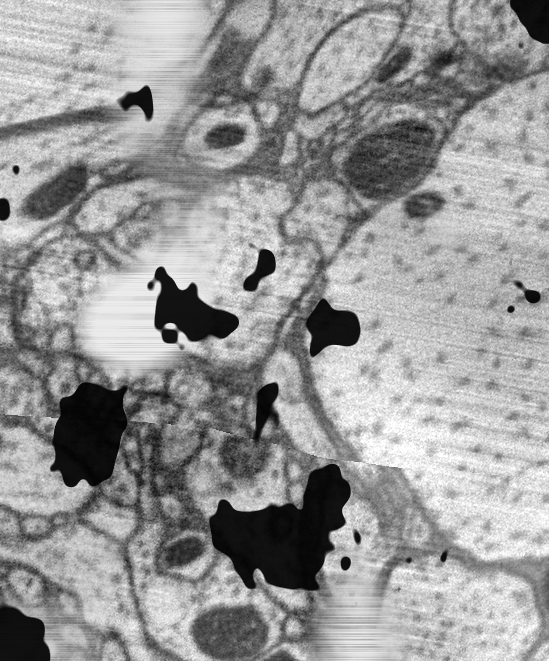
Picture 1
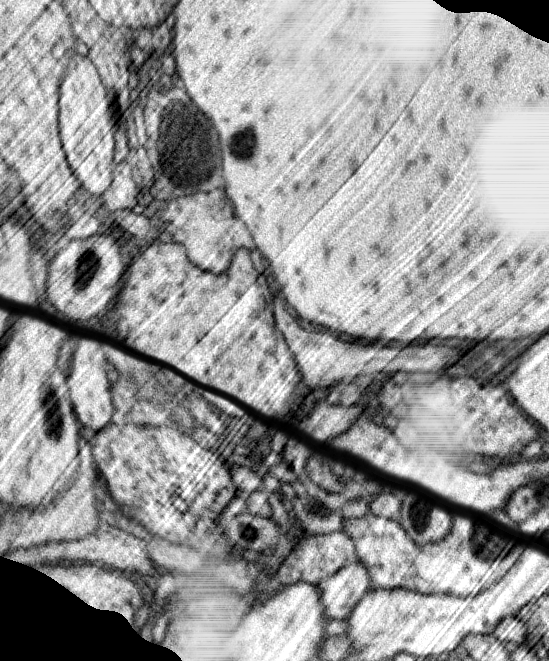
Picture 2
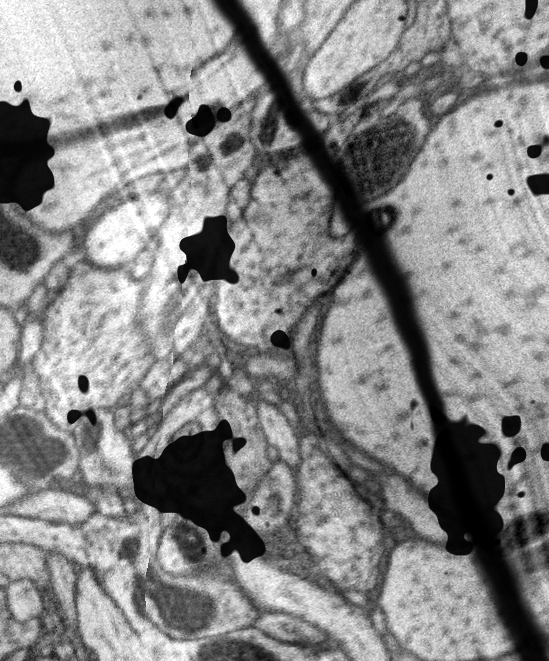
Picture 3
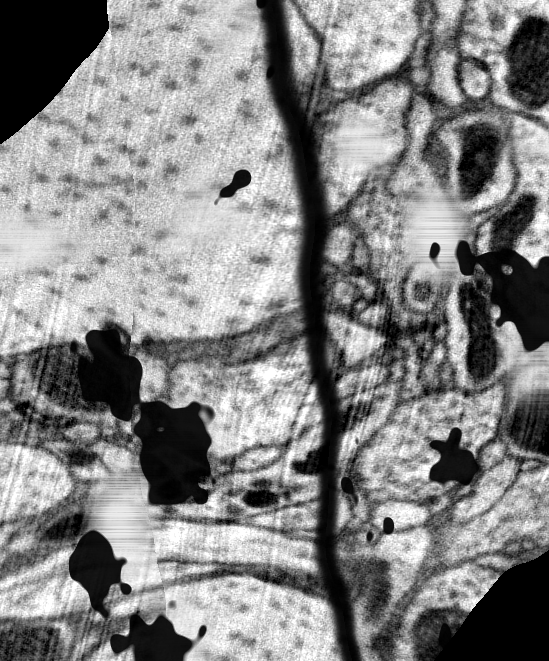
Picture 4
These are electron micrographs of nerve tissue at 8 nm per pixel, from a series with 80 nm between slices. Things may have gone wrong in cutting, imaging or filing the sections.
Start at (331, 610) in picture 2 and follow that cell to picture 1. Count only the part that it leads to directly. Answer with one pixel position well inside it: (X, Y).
(121, 522)

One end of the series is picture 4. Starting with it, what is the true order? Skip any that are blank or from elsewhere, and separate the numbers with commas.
4, 3, 2, 1

